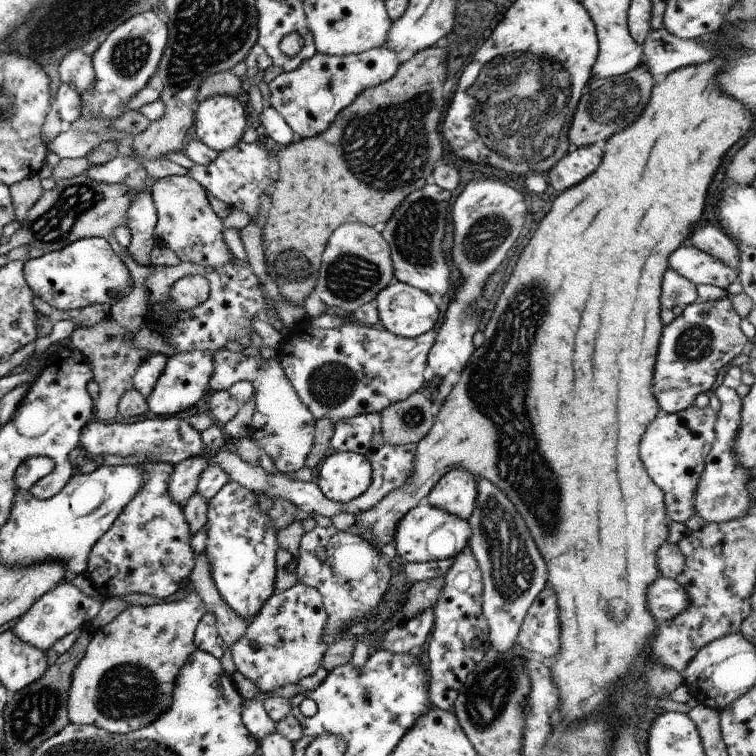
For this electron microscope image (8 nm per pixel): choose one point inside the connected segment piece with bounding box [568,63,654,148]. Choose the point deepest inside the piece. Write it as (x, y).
(607, 105)

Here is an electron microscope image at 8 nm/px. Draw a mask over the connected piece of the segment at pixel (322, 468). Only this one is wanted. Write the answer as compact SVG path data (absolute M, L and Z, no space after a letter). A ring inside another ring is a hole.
M336 451L324 459L315 471L315 481L326 499L348 503L359 498L372 483L372 470L366 456Z

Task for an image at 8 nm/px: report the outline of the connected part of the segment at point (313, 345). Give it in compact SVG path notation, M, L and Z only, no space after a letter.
M309 318L298 322L290 329L287 337L282 336L281 347L276 351L288 381L316 421L323 417L340 421L367 413L381 413L388 406L407 400L425 386L424 370L427 355L437 338L436 330L430 330L417 338L405 338L387 332L380 323L367 326L351 321L340 328L324 330L313 329L310 321Z

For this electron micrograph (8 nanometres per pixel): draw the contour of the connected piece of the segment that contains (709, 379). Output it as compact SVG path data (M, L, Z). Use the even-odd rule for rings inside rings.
M731 296L716 301L699 300L684 308L684 312L663 329L660 338L658 355L654 370L653 396L658 402L661 412L676 413L694 404L696 396L712 389L718 376L718 371L740 354L748 352L749 338L741 330L743 319L736 313L731 302Z

